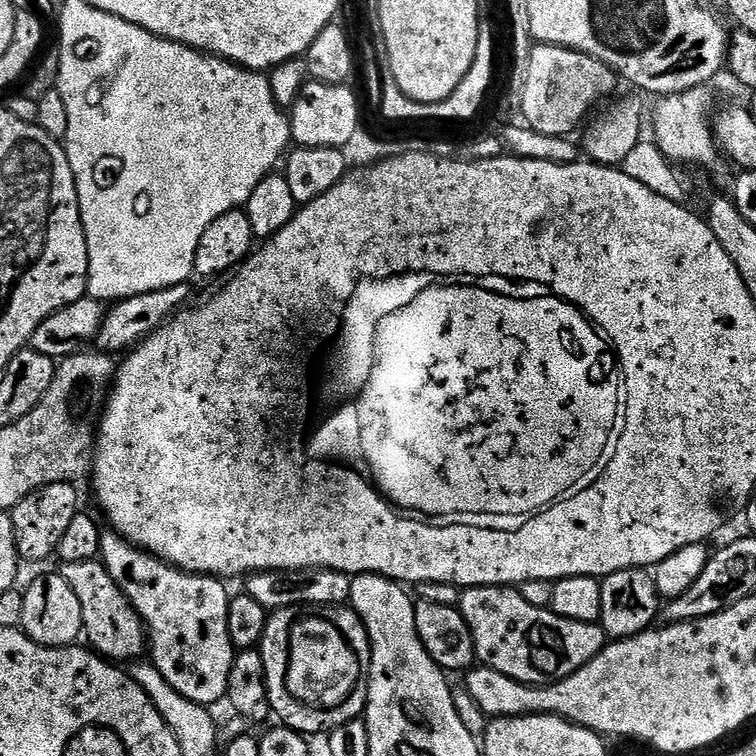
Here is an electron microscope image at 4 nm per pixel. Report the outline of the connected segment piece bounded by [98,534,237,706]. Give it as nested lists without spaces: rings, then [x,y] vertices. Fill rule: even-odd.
[[[115,534],[101,535],[98,556],[110,578],[114,578],[144,621],[150,656],[152,652],[150,660],[162,678],[178,694],[190,698],[190,702],[205,706],[213,706],[219,700],[221,703],[228,695],[230,666],[237,654],[226,626],[230,592],[224,589],[225,581],[215,576],[181,572]]]

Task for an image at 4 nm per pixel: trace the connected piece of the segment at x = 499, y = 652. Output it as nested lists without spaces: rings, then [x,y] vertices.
[[[478,586],[460,594],[460,613],[470,626],[477,661],[485,668],[498,670],[514,682],[543,686],[557,684],[593,660],[606,646],[599,623],[574,622],[547,608],[535,608],[518,590]]]

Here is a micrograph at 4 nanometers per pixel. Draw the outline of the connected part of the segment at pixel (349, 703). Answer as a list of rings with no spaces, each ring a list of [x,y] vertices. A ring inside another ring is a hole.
[[[299,604],[289,608],[275,609],[266,622],[266,630],[262,634],[258,650],[262,654],[262,662],[266,666],[266,682],[270,694],[270,706],[275,719],[280,719],[277,721],[283,727],[293,728],[295,732],[301,734],[309,734],[308,732],[324,732],[323,734],[328,734],[331,733],[333,728],[341,728],[346,722],[359,720],[365,715],[368,706],[368,679],[372,669],[372,643],[368,640],[368,633],[364,631],[364,623],[361,622],[360,615],[352,611],[351,607],[323,608],[313,604]]]

